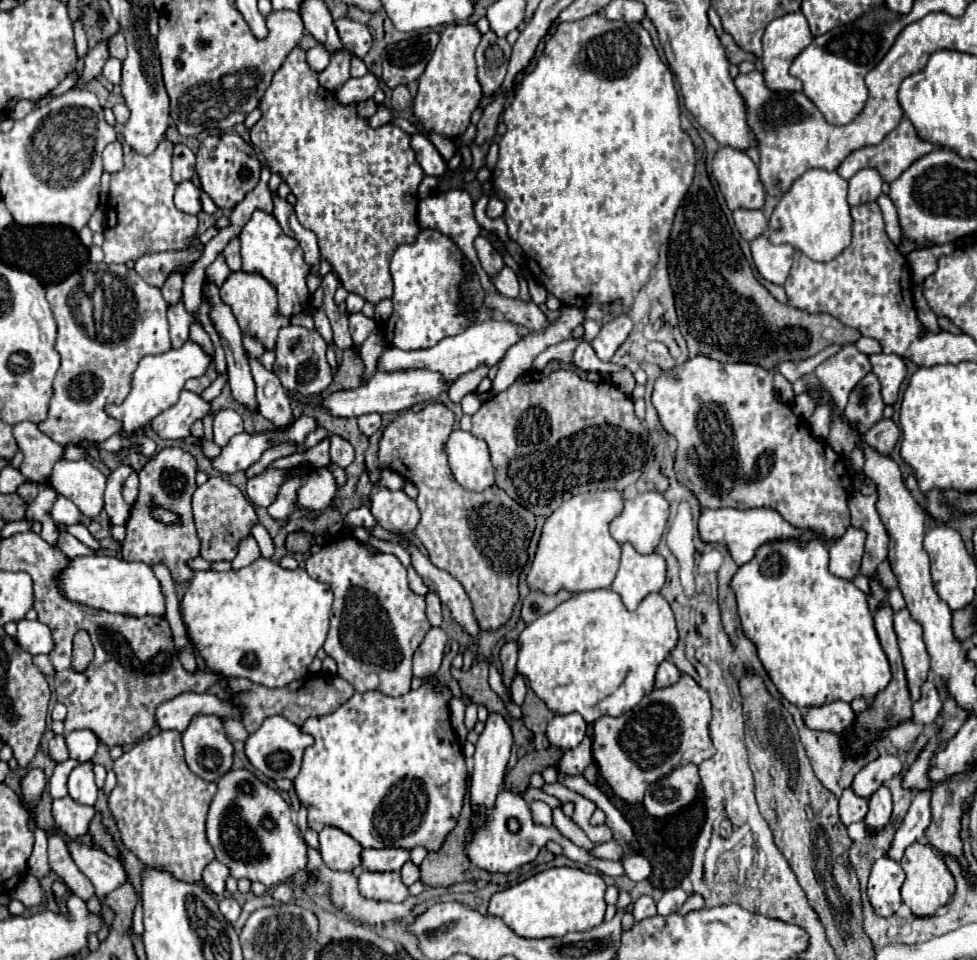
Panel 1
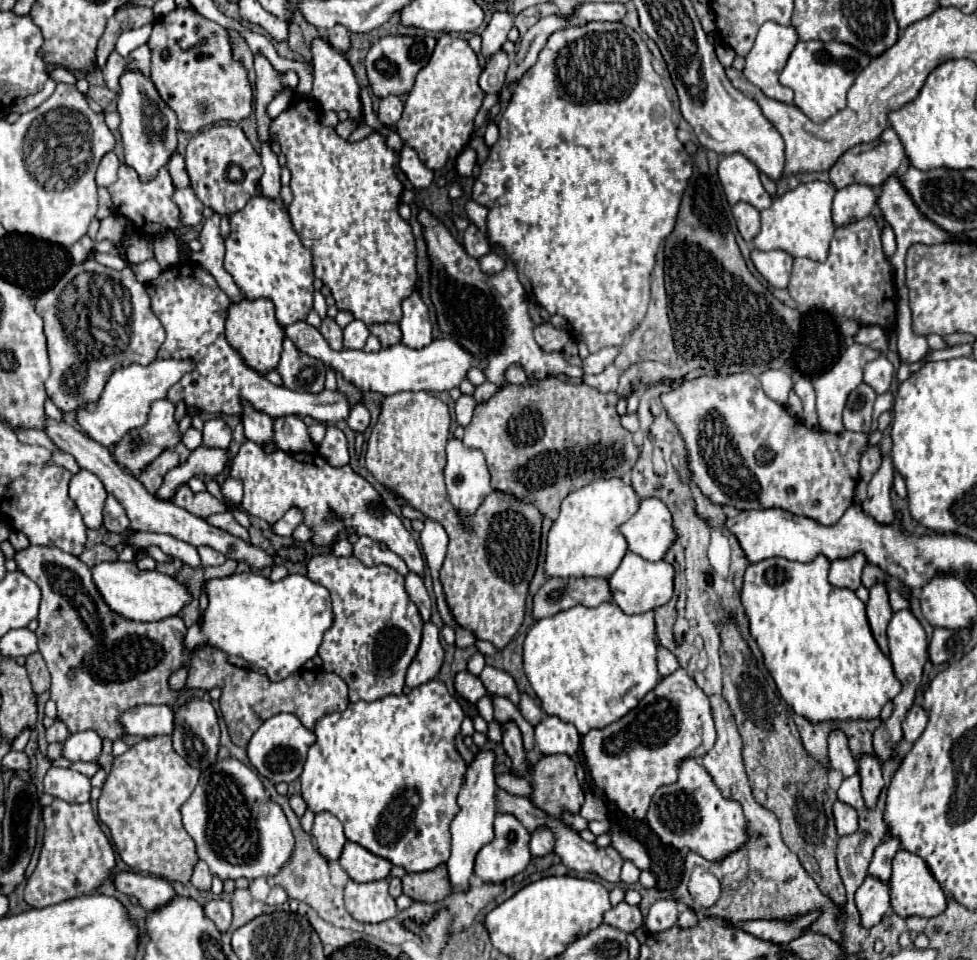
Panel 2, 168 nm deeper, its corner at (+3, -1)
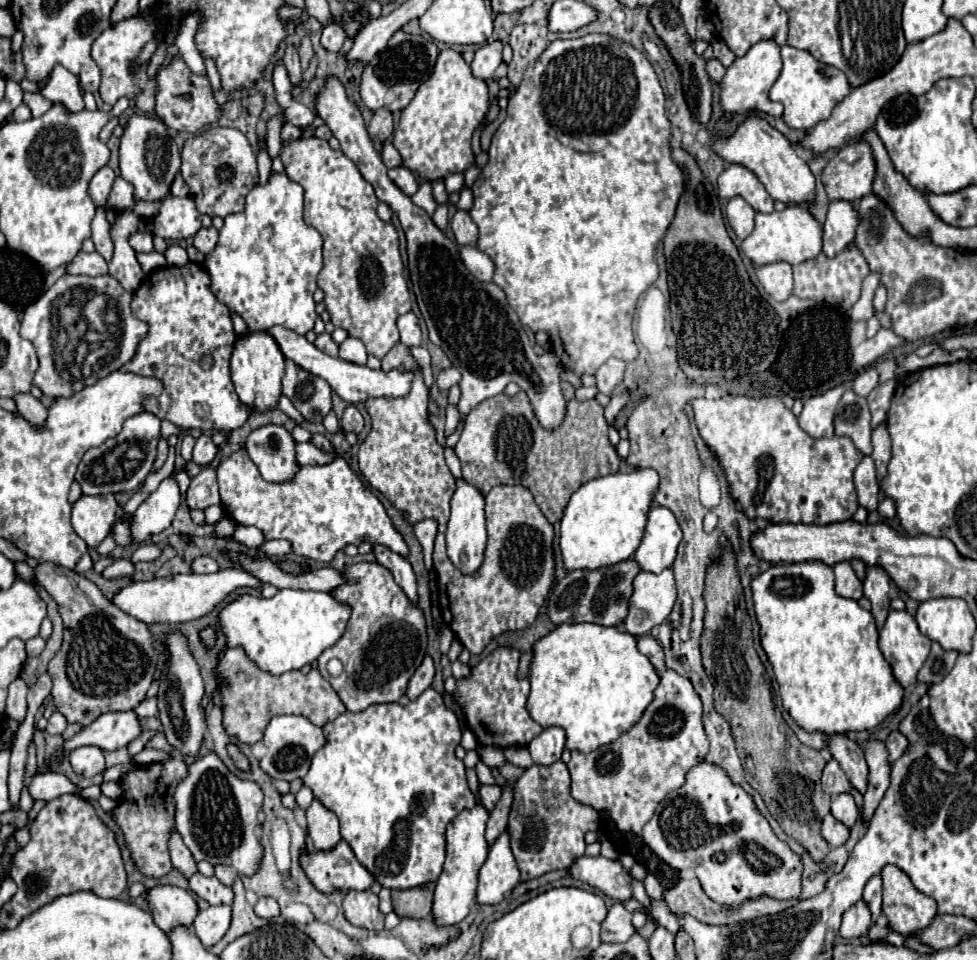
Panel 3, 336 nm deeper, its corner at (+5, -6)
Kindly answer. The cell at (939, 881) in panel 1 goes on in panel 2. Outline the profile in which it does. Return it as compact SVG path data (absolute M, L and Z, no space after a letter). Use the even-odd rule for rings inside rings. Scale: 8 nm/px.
M898 850L892 860L890 904L900 918L908 918L908 916L934 918L946 910L946 894L942 892L938 882L932 878L926 862L920 856L906 852L906 850Z

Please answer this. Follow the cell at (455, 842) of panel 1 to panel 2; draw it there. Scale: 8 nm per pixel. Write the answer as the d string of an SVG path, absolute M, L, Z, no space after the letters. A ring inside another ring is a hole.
M440 864L428 872L406 874L402 878L402 888L406 896L410 896L414 902L430 904L430 902L444 900L450 894L450 880L448 880L446 866Z

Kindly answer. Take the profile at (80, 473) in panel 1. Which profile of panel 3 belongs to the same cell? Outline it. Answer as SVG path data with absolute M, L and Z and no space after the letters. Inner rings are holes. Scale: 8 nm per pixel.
M80 495L72 505L72 527L90 549L98 547L110 533L116 517L114 495Z

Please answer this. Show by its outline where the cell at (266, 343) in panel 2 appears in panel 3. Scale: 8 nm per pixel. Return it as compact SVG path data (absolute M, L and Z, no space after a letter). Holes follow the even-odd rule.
M248 331L246 335L236 337L230 357L230 373L240 401L252 405L256 411L268 411L276 407L282 393L280 379L284 375L284 355L268 331Z

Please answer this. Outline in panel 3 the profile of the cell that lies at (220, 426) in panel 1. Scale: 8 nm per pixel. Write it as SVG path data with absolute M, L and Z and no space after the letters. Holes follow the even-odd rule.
M200 435L196 445L194 445L194 453L192 453L192 461L198 465L210 465L210 461L216 457L218 453L218 445L212 441L210 435Z

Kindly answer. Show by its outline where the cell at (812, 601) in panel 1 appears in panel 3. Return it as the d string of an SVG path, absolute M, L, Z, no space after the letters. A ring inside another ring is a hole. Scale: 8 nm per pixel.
M812 561L812 563L772 565L770 569L766 569L764 573L760 573L758 577L754 577L750 587L752 587L752 601L754 601L756 621L760 623L760 643L762 643L762 649L766 651L766 655L768 655L768 661L772 663L776 681L778 681L778 685L780 685L782 705L784 705L784 709L790 713L790 717L792 717L802 729L806 729L808 733L816 733L816 731L822 731L822 733L866 731L866 729L876 727L878 723L882 723L884 717L886 717L888 713L892 713L892 711L902 703L904 689L896 683L888 661L880 655L880 649L878 649L878 631L876 631L876 623L874 623L872 613L866 611L866 609L862 609L862 607L858 605L858 601L846 599L846 597L840 597L840 595L834 593L834 573L832 573L832 567L828 567L828 565L824 565L824 563L816 563L816 561Z

